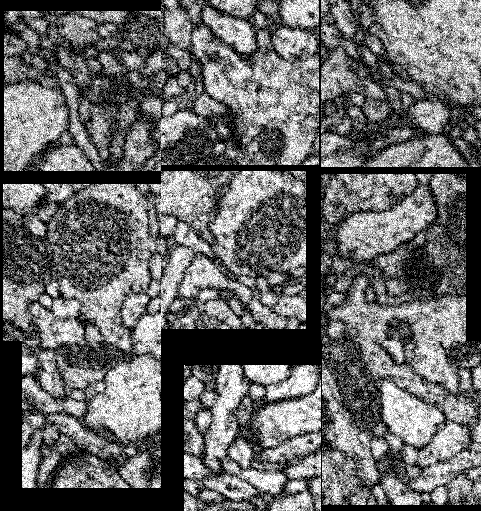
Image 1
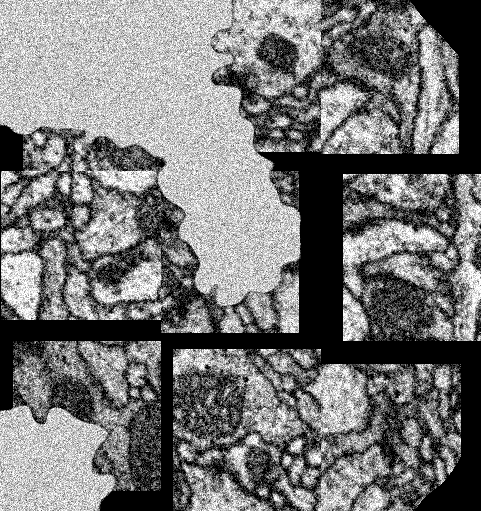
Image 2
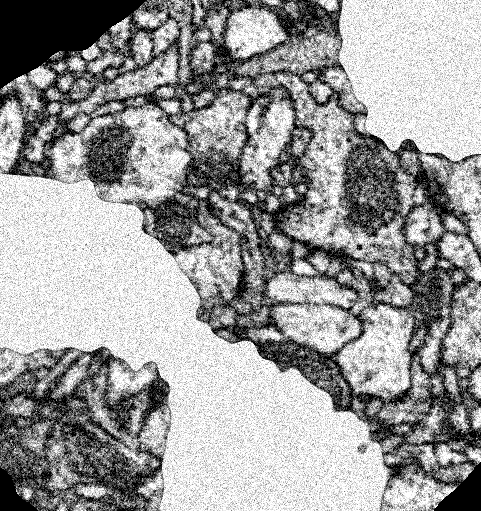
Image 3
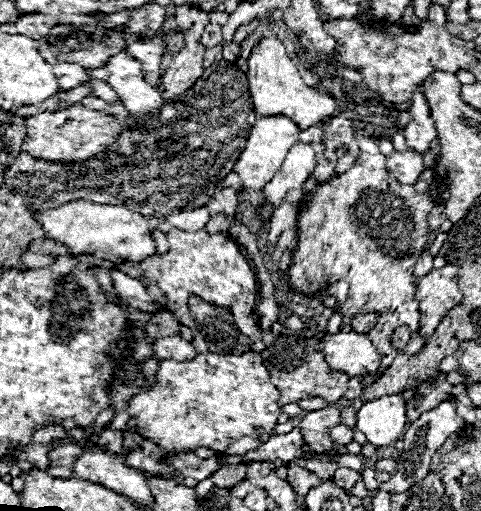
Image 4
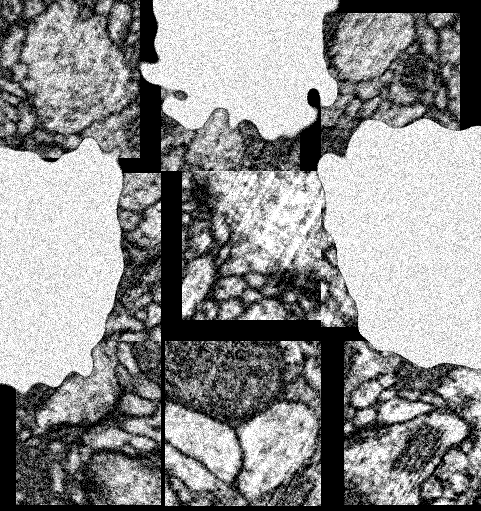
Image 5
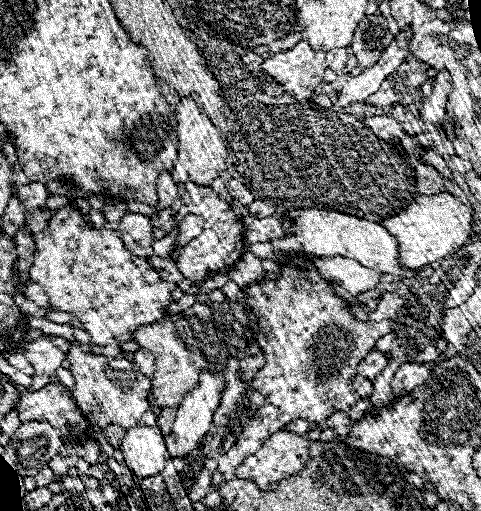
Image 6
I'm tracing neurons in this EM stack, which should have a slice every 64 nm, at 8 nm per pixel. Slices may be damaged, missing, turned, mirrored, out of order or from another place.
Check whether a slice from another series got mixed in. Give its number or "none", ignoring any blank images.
none

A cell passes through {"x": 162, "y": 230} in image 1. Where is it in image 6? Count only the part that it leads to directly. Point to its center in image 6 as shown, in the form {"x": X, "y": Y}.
{"x": 143, "y": 360}

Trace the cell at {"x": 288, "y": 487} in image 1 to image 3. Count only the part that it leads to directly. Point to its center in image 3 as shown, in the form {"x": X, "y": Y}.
{"x": 428, "y": 264}

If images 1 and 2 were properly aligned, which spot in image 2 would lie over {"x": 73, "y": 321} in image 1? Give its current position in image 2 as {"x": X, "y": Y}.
{"x": 125, "y": 358}

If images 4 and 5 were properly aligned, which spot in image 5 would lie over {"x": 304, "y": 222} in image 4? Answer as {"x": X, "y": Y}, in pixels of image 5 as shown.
{"x": 149, "y": 471}

